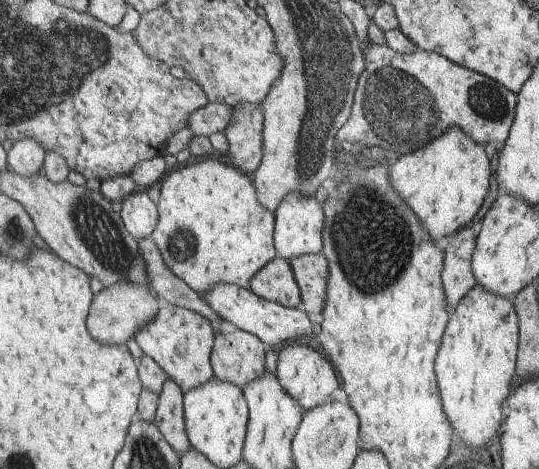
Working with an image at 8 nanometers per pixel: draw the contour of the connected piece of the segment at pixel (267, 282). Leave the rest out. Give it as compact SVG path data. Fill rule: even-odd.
M275 258L267 264L250 283L253 293L280 303L288 308L303 305L302 289L295 277L292 263L287 258Z

